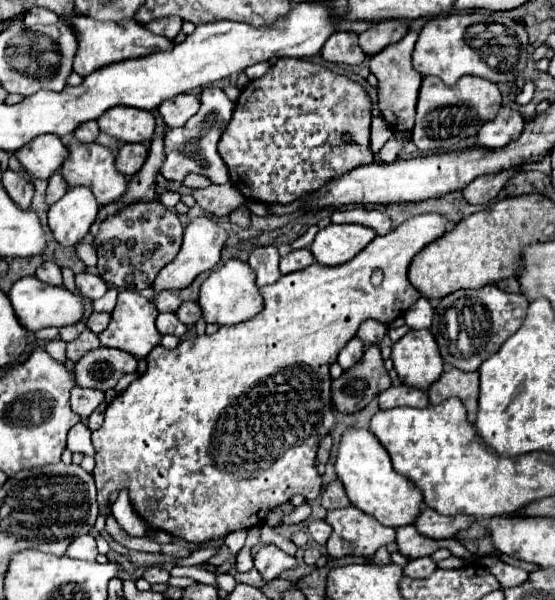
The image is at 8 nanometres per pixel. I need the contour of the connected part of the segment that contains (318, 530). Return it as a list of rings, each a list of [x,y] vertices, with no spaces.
[[[318,519],[318,521],[312,521],[308,525],[308,533],[312,535],[312,539],[318,543],[318,545],[324,545],[332,533],[332,527],[324,521],[324,519]]]

